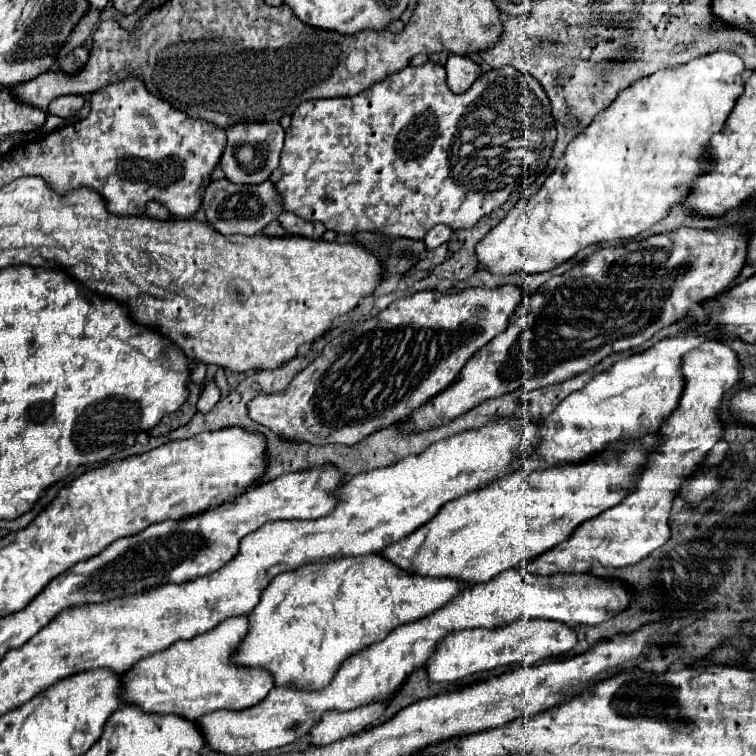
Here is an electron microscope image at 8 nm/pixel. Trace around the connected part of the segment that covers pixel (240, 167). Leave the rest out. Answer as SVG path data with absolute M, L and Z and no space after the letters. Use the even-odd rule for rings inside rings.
M238 123L226 129L226 149L220 157L220 167L228 181L240 185L264 183L278 167L278 159L284 147L284 131L278 123Z

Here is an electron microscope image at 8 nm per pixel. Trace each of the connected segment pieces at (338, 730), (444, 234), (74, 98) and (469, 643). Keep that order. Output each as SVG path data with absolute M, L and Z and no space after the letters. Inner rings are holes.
M370 703L370 707L358 707L358 711L328 711L328 715L324 715L324 719L310 731L310 741L314 745L330 745L342 737L356 735L370 727L384 709L386 703Z
M446 225L432 227L432 229L426 233L424 243L426 243L426 247L428 247L428 249L436 249L436 247L440 247L442 243L446 243L446 241L450 239L450 235L452 235L452 233L454 233L454 231L452 231L450 227L446 227Z
M64 95L64 97L58 97L50 103L50 113L68 119L76 111L80 111L86 101L88 101L88 97L84 97L84 95Z
M514 619L506 627L496 629L466 629L466 631L450 631L442 641L436 643L436 649L430 653L424 669L428 679L434 683L440 681L456 681L466 675L478 671L490 671L500 665L536 665L548 657L564 655L576 645L574 631L558 621L548 619Z

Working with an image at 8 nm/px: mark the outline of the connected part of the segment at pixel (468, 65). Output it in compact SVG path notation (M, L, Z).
M450 55L444 67L448 75L448 87L454 93L464 93L482 75L480 65L470 57L462 57L462 55Z

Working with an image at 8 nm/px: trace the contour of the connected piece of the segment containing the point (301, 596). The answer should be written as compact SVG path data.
M380 553L358 555L358 557L334 557L324 561L306 563L294 571L278 575L262 593L258 607L248 615L248 633L240 647L232 653L232 663L240 667L262 667L266 669L276 687L290 687L298 691L320 691L326 687L338 665L362 647L380 641L388 631L398 625L418 621L432 611L444 607L462 593L470 583L450 577L424 577L408 575L398 565L392 565Z

